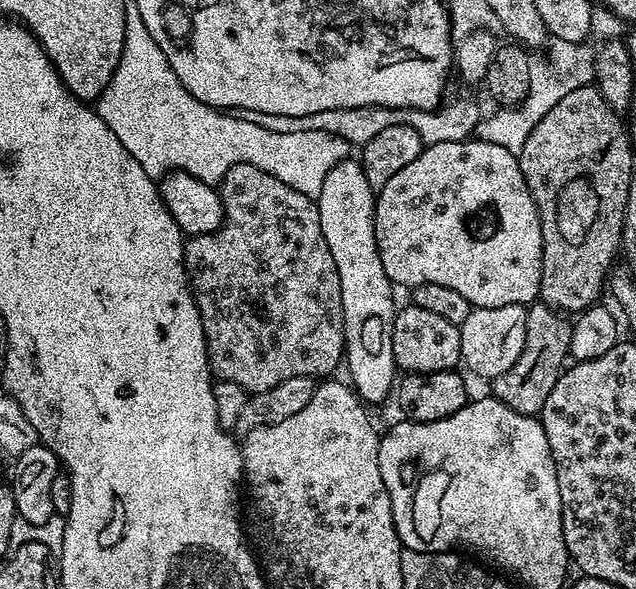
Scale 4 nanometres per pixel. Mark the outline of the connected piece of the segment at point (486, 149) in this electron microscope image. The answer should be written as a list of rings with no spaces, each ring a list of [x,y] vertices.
[[[457,140],[426,146],[420,156],[412,160],[412,164],[400,168],[400,172],[396,172],[396,176],[392,176],[392,180],[388,180],[388,184],[384,184],[384,188],[377,191],[374,199],[374,235],[380,260],[384,264],[384,272],[388,272],[391,283],[398,288],[413,288],[420,284],[444,284],[444,288],[460,292],[460,296],[464,296],[464,300],[468,300],[474,308],[504,308],[508,304],[529,307],[542,293],[542,229],[538,209],[520,172],[518,155],[500,148],[497,144],[471,141]]]

